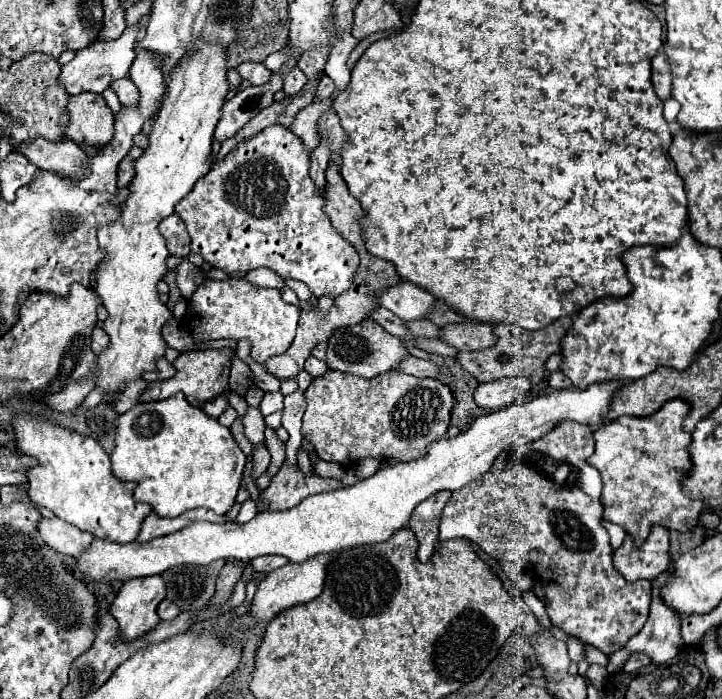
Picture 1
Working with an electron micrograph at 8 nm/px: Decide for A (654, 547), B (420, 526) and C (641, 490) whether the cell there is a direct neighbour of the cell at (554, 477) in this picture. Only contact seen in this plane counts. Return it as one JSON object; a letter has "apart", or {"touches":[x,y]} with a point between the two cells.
{"A":{"touches":[623,575]},"B":{"touches":[440,515]},"C":{"touches":[598,473]}}

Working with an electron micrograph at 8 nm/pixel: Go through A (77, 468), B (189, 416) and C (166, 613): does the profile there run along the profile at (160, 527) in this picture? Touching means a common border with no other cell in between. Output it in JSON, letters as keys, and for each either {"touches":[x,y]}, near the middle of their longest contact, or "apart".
{"A":{"touches":[142,524]},"B":{"touches":[187,511]},"C":"apart"}

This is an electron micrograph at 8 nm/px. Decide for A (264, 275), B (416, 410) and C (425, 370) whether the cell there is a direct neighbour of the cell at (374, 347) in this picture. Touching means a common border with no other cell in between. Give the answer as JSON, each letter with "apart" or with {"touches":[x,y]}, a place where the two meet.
{"A":"apart","B":{"touches":[361,375]},"C":{"touches":[400,361]}}

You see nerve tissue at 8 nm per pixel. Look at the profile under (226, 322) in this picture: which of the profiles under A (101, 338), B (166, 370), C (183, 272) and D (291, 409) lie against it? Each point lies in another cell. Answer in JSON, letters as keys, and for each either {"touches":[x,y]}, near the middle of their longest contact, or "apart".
{"A":"apart","B":"apart","C":{"touches":[196,287]},"D":"apart"}

